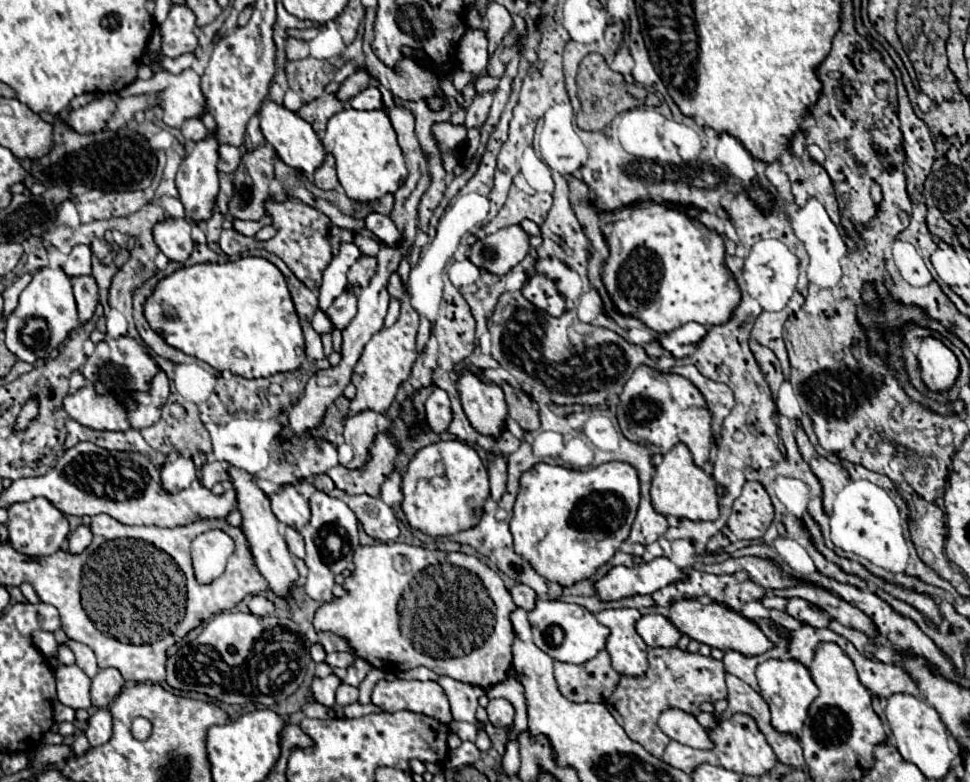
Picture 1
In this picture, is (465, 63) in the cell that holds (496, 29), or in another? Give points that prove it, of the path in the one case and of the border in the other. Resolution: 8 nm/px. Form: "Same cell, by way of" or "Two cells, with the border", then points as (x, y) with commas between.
Two cells, with the border (484, 27), (488, 38), (488, 51), (491, 54)

